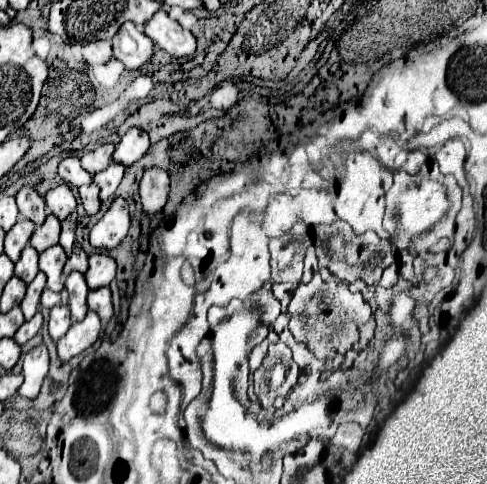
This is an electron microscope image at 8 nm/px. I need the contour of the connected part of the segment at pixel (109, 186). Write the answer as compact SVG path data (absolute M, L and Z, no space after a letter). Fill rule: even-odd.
M112 163L108 169L104 169L92 177L94 183L100 187L100 199L102 201L106 201L114 195L114 191L118 189L118 185L122 181L122 175L124 175L124 165Z

